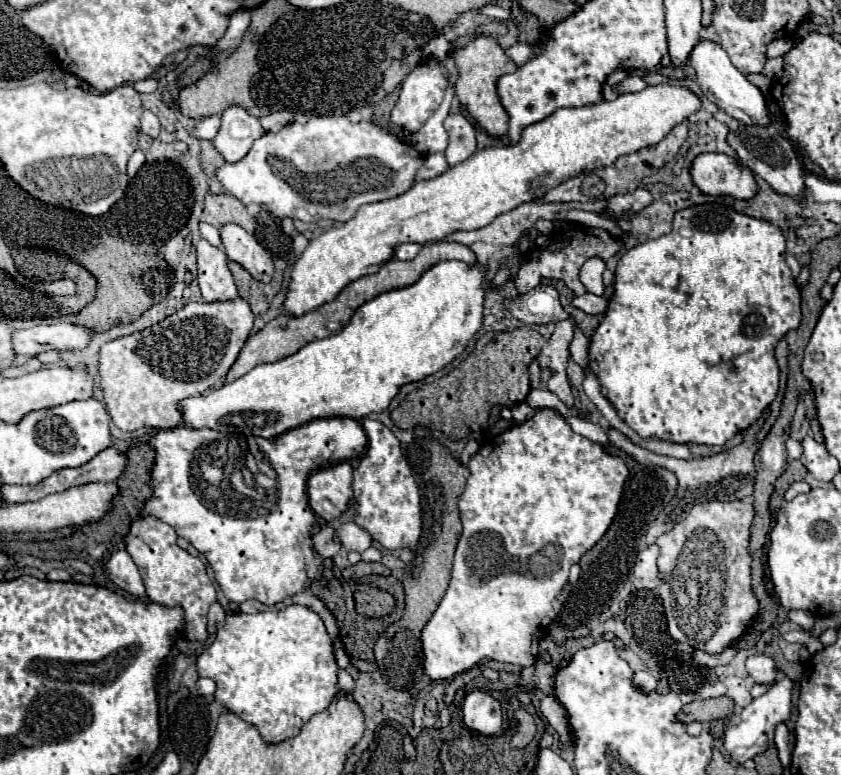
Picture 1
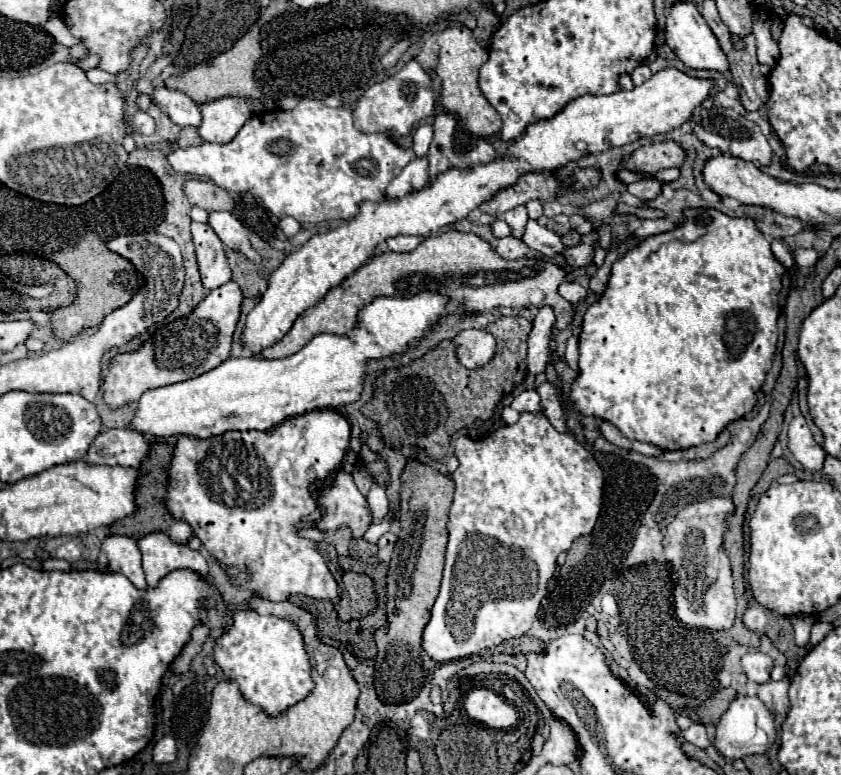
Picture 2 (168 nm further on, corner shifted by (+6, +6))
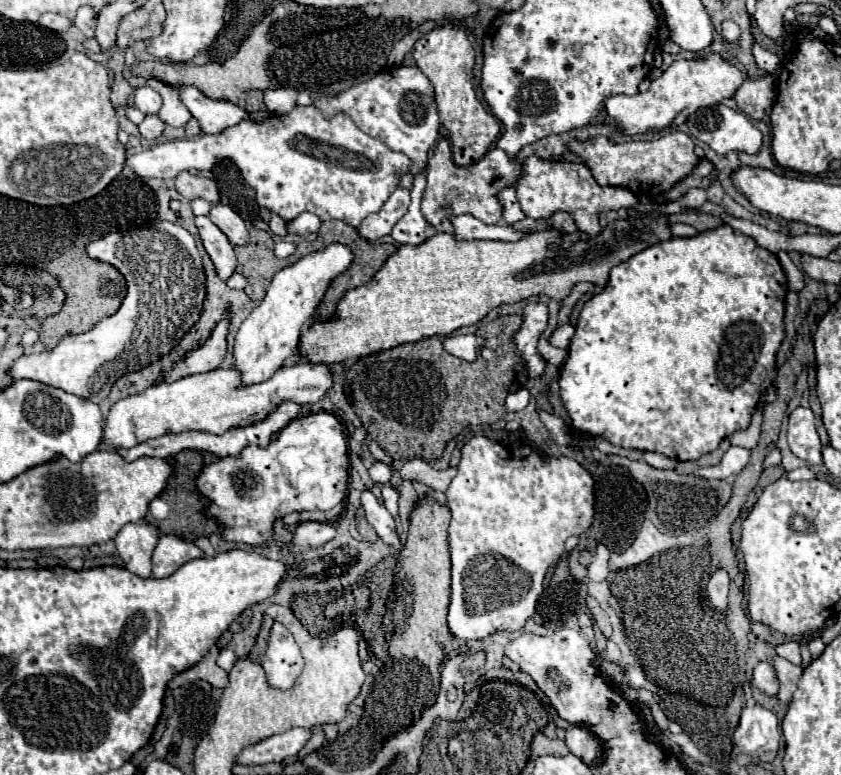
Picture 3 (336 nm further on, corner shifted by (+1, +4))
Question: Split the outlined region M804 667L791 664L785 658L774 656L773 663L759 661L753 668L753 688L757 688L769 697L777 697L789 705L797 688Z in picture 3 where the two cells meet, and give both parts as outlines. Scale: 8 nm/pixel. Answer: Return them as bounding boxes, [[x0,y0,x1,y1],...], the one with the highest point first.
[[772,655,804,705],[752,661,780,697]]

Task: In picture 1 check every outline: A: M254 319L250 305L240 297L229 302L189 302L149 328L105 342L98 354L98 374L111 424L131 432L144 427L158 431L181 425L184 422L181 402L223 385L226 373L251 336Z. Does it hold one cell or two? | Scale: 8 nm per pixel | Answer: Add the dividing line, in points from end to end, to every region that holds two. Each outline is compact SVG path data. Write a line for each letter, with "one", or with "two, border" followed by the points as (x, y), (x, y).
A: one

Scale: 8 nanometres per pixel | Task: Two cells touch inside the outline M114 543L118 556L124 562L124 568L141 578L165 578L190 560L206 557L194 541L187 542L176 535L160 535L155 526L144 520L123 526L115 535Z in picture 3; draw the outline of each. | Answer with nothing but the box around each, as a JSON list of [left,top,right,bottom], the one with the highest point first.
[[114,520,159,578],[152,535,205,579]]

